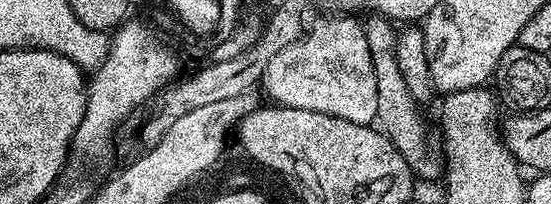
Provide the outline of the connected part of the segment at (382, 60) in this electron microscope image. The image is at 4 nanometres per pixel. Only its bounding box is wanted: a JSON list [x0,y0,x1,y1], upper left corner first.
[364,16,444,179]

